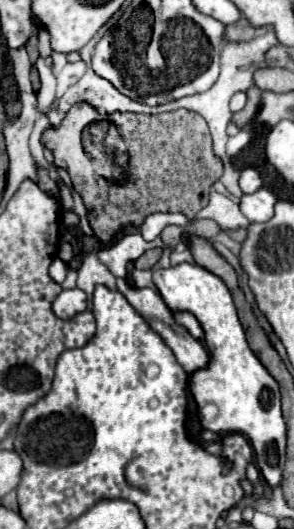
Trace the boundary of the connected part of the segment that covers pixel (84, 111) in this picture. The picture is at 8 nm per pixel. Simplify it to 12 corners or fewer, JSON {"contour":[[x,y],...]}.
{"contour":[[89,103],[47,129],[99,243],[159,211],[193,221],[223,173],[203,117],[113,113],[131,179],[91,169]]}

